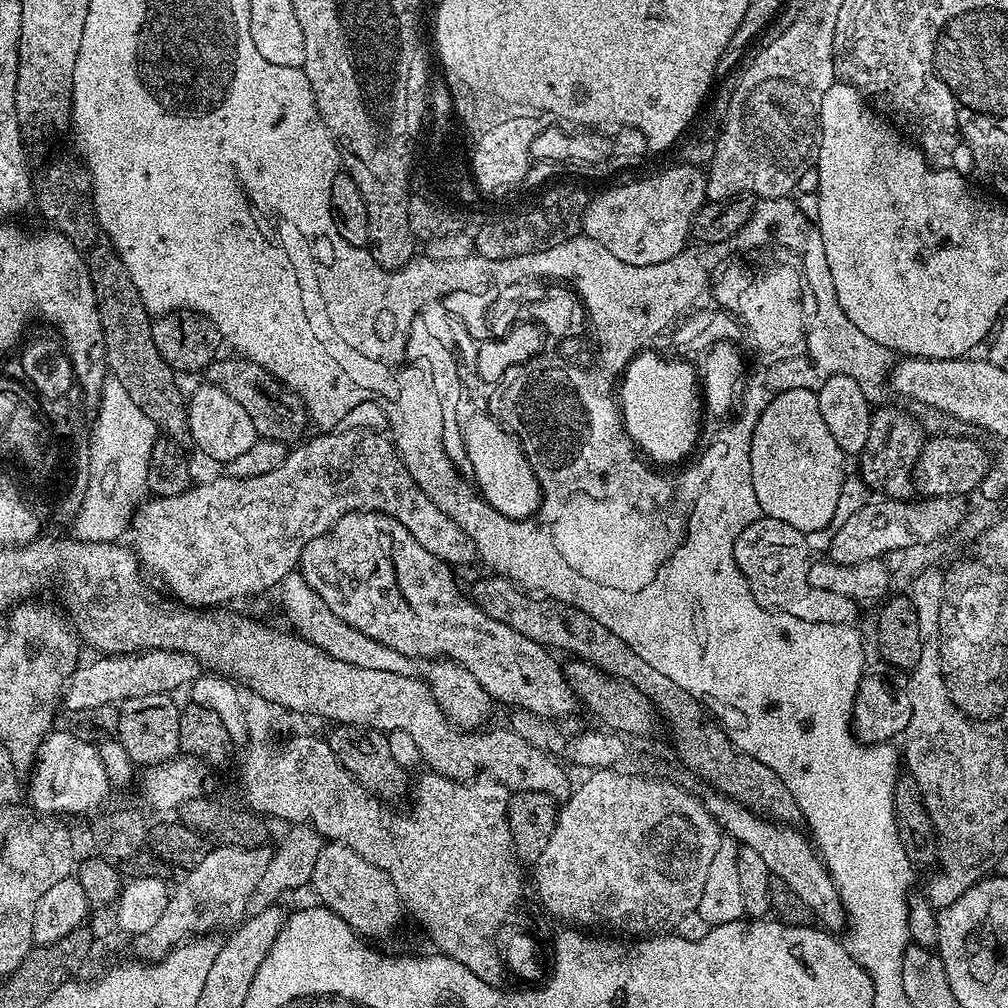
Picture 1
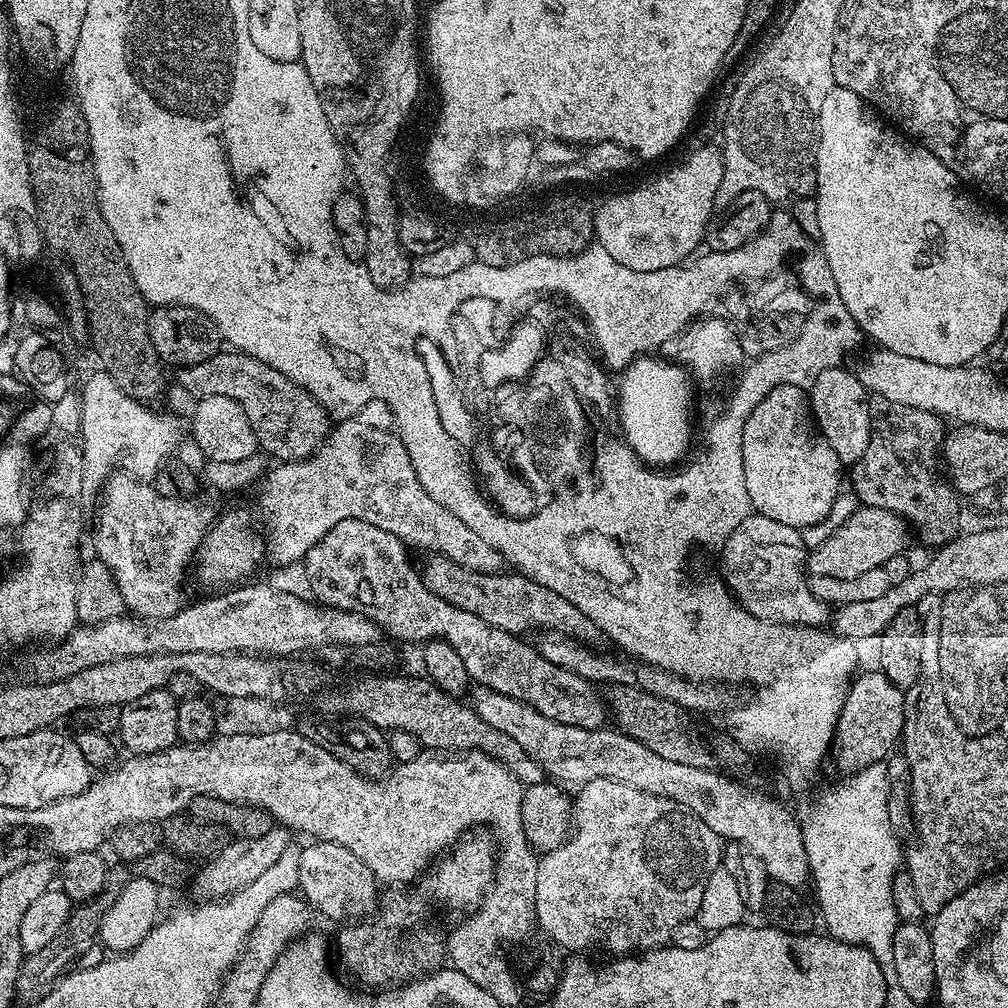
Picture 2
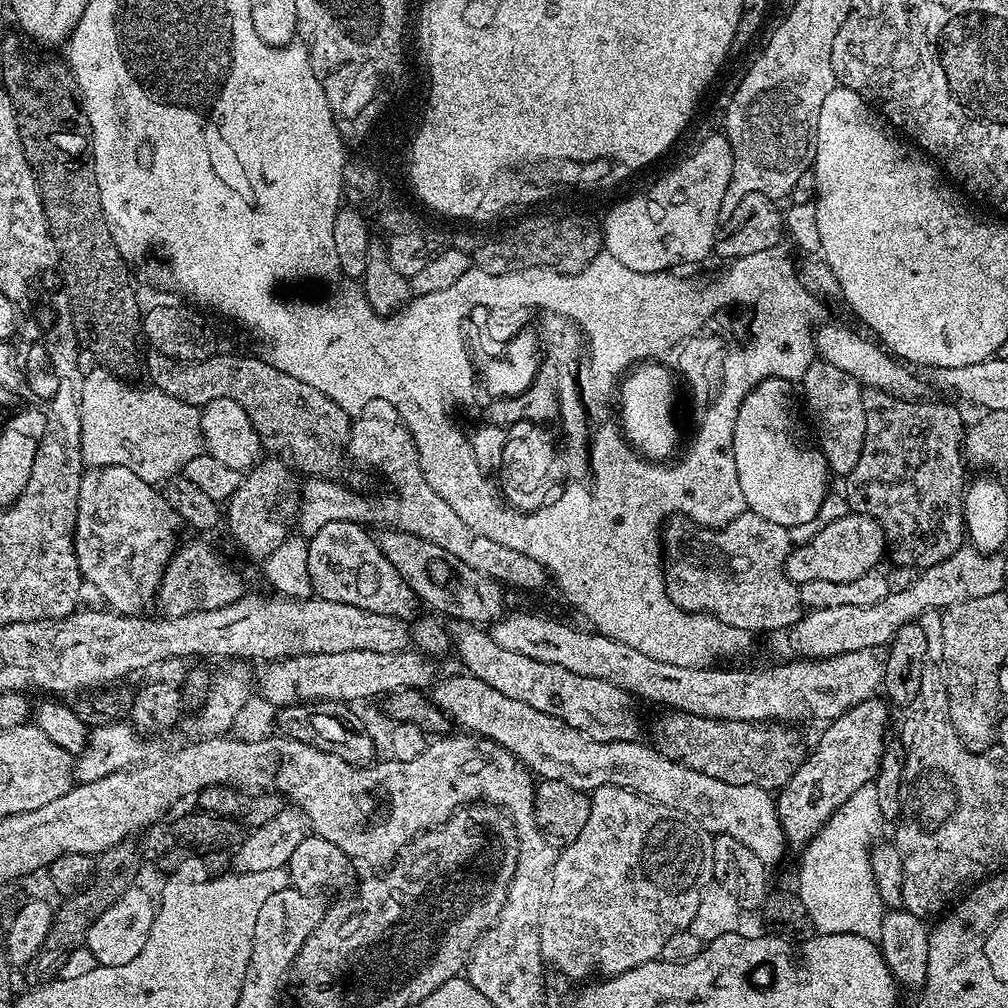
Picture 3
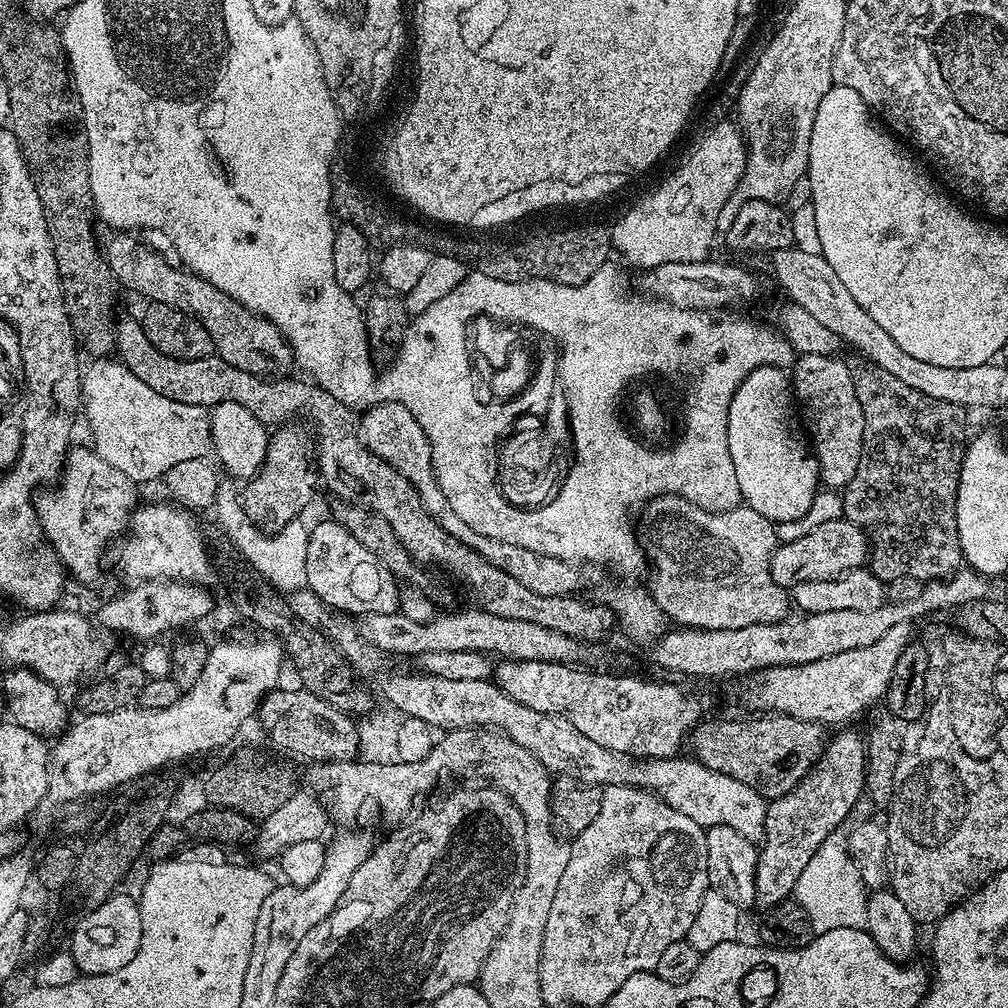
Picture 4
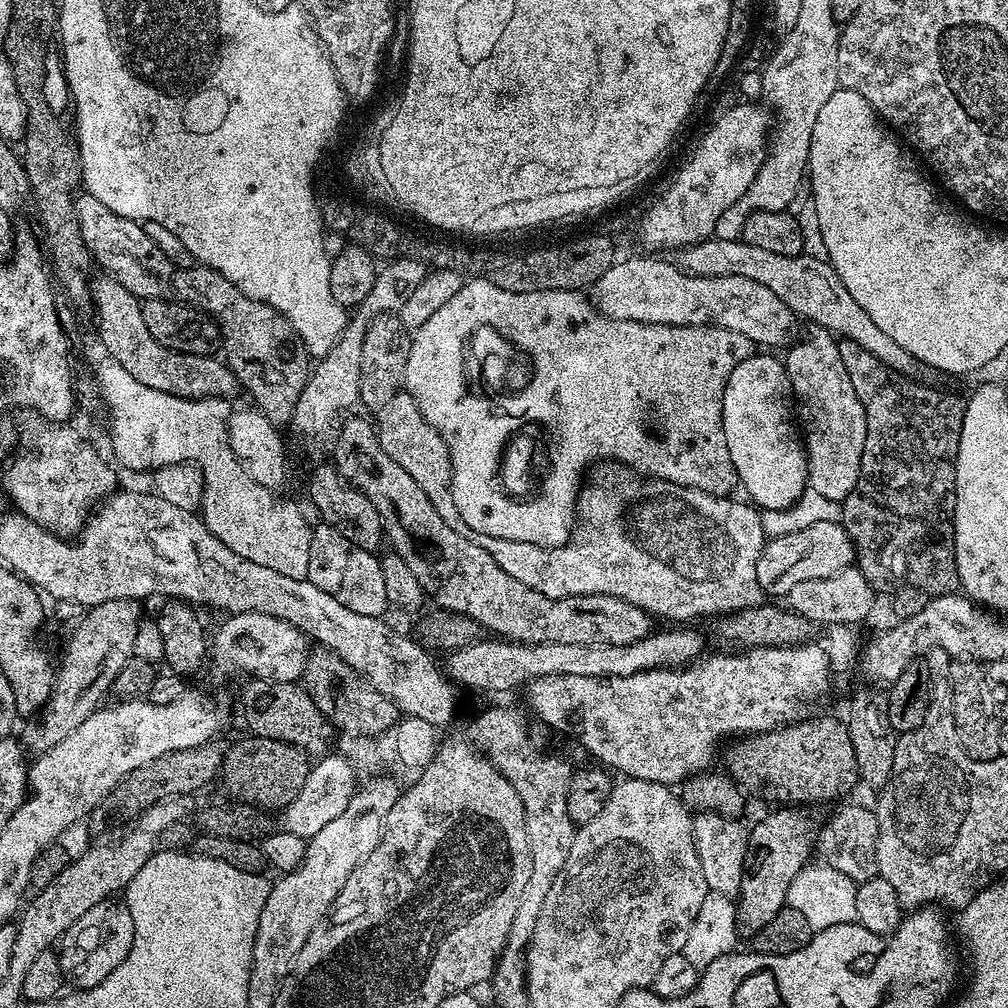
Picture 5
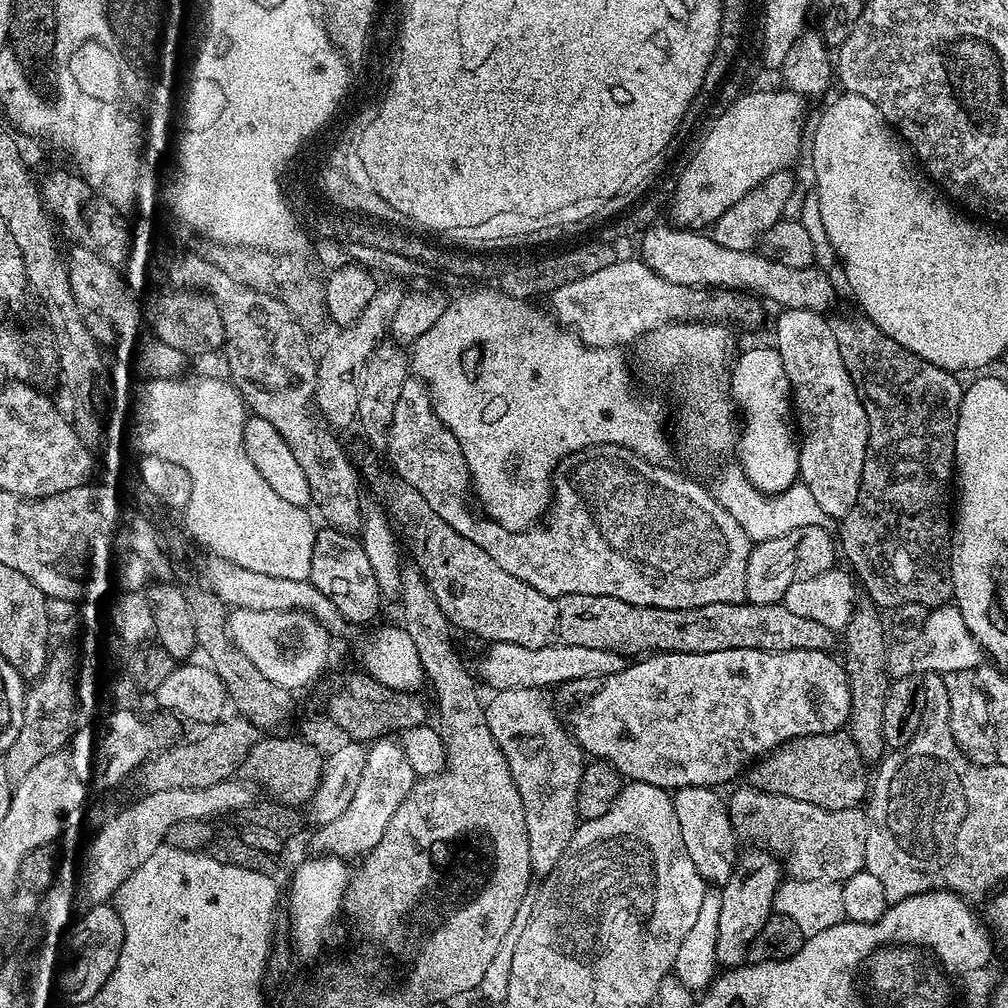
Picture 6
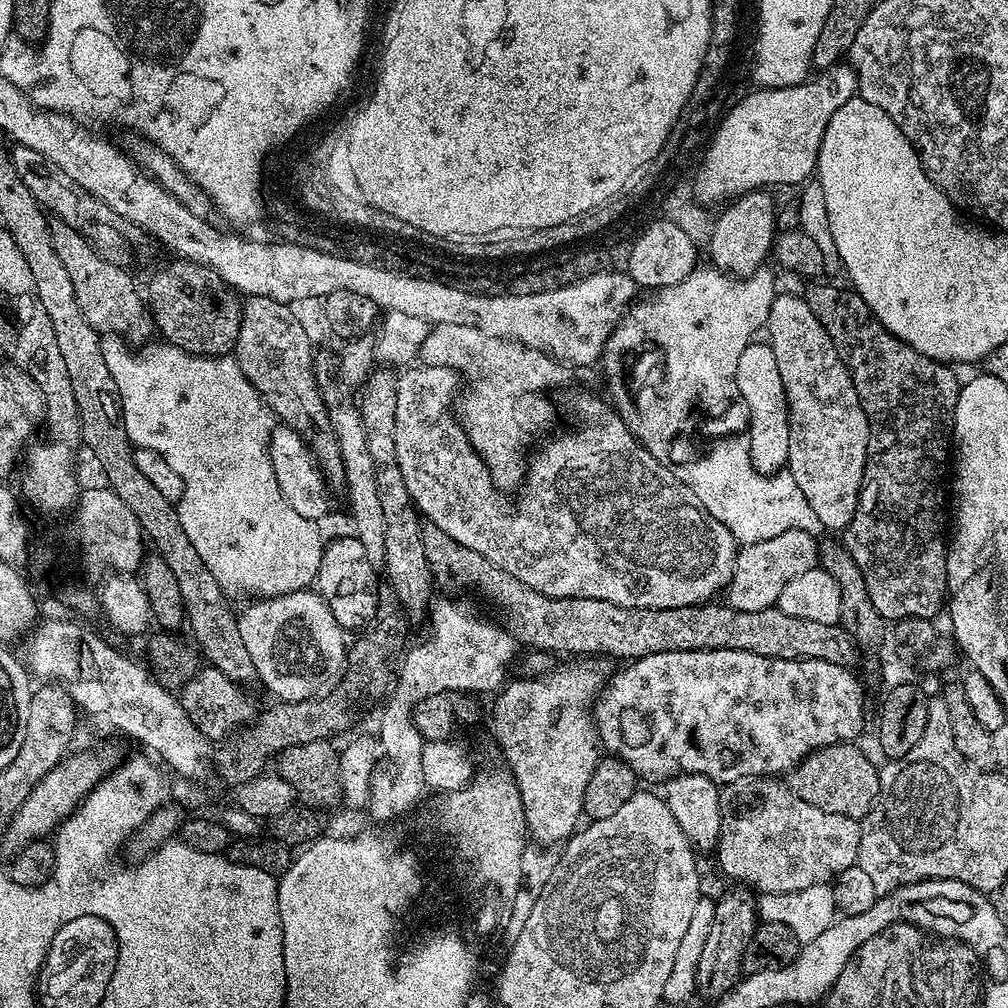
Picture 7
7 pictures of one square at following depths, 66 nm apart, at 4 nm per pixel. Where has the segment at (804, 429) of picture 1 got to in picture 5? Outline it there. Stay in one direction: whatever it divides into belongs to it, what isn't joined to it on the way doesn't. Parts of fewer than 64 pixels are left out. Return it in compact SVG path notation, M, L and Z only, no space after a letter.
M753 354L738 362L738 366L734 366L728 376L722 398L722 430L726 434L726 450L730 450L730 462L734 462L739 487L748 491L747 499L756 506L769 503L768 505L789 508L798 502L798 498L808 487L808 454L801 429L794 419L794 397L784 361L776 354L764 355L768 356Z

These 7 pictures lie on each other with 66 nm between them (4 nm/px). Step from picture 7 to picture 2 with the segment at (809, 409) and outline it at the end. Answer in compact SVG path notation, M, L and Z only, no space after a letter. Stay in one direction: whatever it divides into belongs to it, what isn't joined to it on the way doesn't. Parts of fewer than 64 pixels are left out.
M843 367L822 370L822 374L815 376L807 397L812 409L812 419L820 429L820 435L826 438L826 442L830 442L830 450L838 454L841 465L851 466L858 462L858 458L862 458L870 442L870 414L868 413L870 393L862 386L855 371L848 369L847 372Z

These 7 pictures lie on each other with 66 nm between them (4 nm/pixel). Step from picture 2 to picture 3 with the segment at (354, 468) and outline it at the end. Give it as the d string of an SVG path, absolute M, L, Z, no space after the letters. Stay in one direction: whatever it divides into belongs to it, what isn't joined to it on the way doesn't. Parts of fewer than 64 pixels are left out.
M364 416L361 420L353 419L348 429L348 447L347 451L356 460L361 460L368 468L380 468L382 475L388 479L388 484L392 487L392 492L388 492L384 497L380 496L363 496L360 492L351 492L348 488L343 488L343 483L326 480L321 478L308 478L303 481L302 487L298 492L298 528L300 528L305 537L310 538L326 526L326 522L342 522L349 520L355 524L373 526L372 524L381 524L379 527L384 530L395 530L398 532L409 532L426 542L434 542L434 546L442 546L442 550L447 550L454 554L470 570L478 570L478 574L489 576L491 580L497 580L500 584L512 588L540 588L546 584L546 573L544 567L534 558L526 558L526 554L518 554L518 550L510 550L510 546L502 546L502 542L490 542L490 538L482 538L450 506L446 506L443 498L438 498L434 490L430 490L430 484L422 474L422 466L418 462L418 450L414 446L414 438L408 432L403 424L395 419L383 420L380 416Z

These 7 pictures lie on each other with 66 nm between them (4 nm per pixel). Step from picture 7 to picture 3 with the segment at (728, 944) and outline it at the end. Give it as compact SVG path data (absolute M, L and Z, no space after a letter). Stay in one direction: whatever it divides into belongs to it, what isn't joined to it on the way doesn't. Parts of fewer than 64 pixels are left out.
M873 698L858 702L846 714L827 725L820 736L816 749L805 755L802 766L779 789L775 797L778 818L782 822L784 839L789 845L803 846L822 830L822 826L844 805L850 794L862 790L862 786L873 783L876 771L882 762L884 745L889 739L887 699Z

